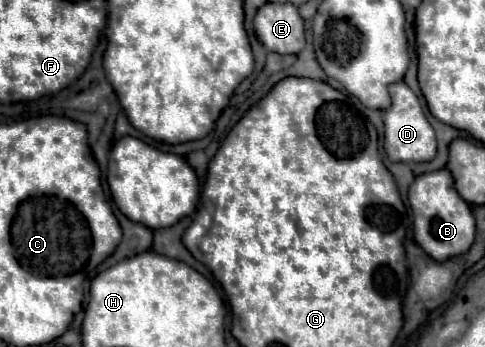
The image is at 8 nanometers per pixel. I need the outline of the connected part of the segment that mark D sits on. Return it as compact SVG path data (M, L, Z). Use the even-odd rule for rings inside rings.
M392 83L392 87L388 87L390 97L392 97L392 105L390 109L384 113L384 149L390 161L402 161L402 163L420 163L420 161L432 161L436 157L436 135L432 125L428 123L422 105L418 101L418 97L412 93L412 89L404 83Z

